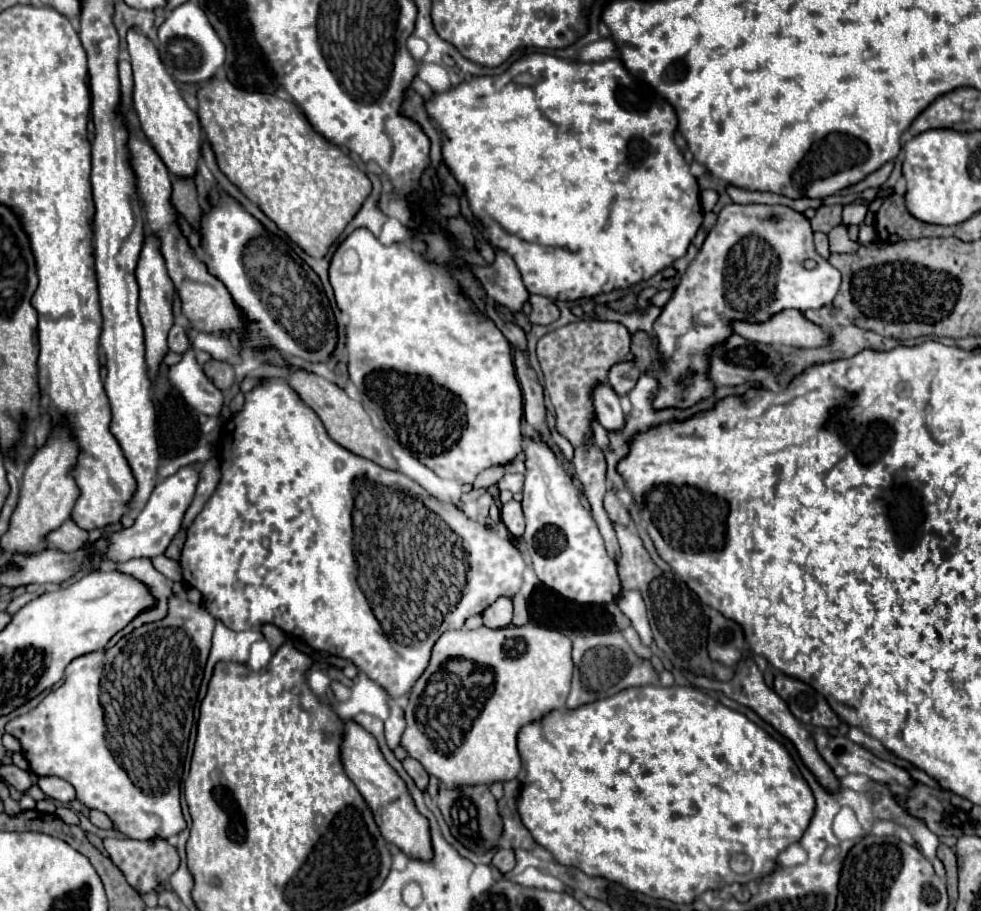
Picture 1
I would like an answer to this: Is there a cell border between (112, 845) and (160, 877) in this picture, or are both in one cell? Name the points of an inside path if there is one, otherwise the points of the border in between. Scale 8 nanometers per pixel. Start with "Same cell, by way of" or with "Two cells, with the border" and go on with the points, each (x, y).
Same cell, by way of (144, 851)

